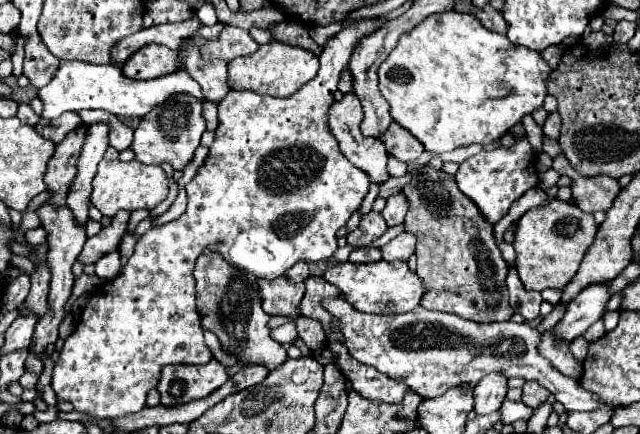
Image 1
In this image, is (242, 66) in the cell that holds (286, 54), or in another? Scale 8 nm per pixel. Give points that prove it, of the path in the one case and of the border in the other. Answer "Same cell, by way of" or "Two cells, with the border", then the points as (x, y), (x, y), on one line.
Same cell, by way of (253, 71)

